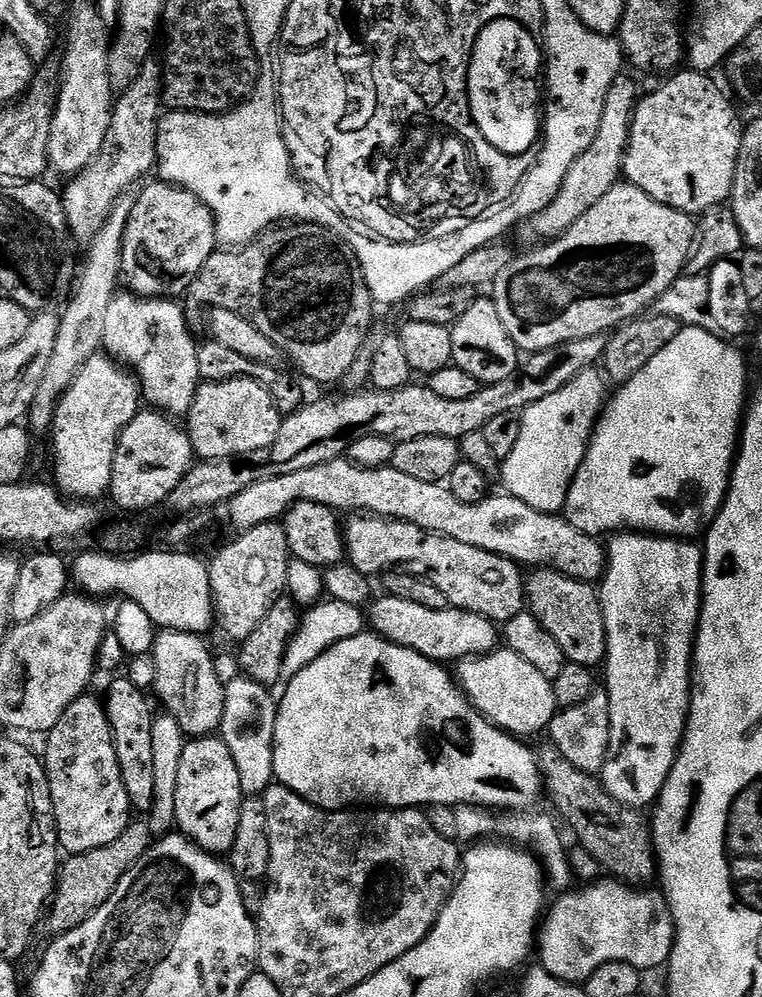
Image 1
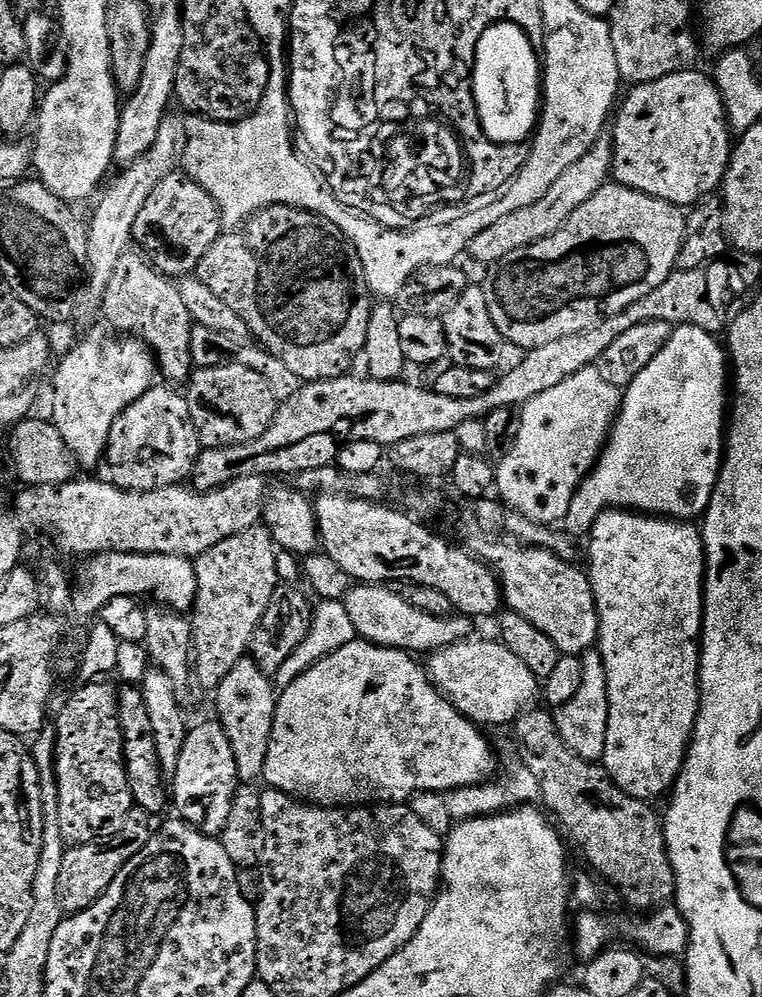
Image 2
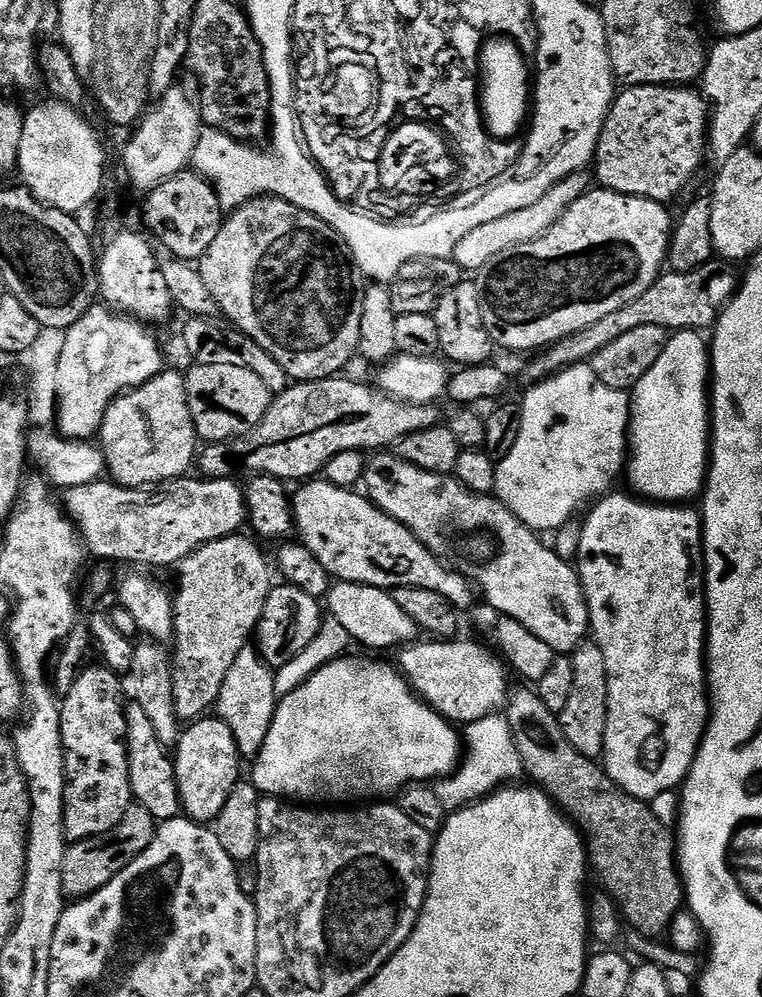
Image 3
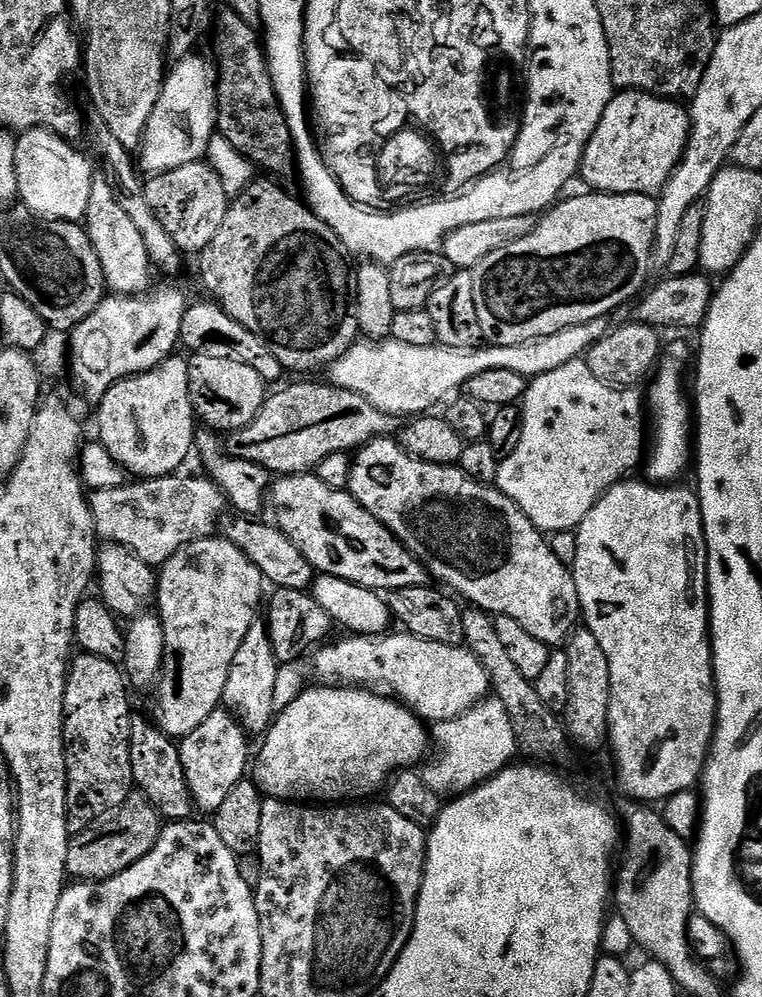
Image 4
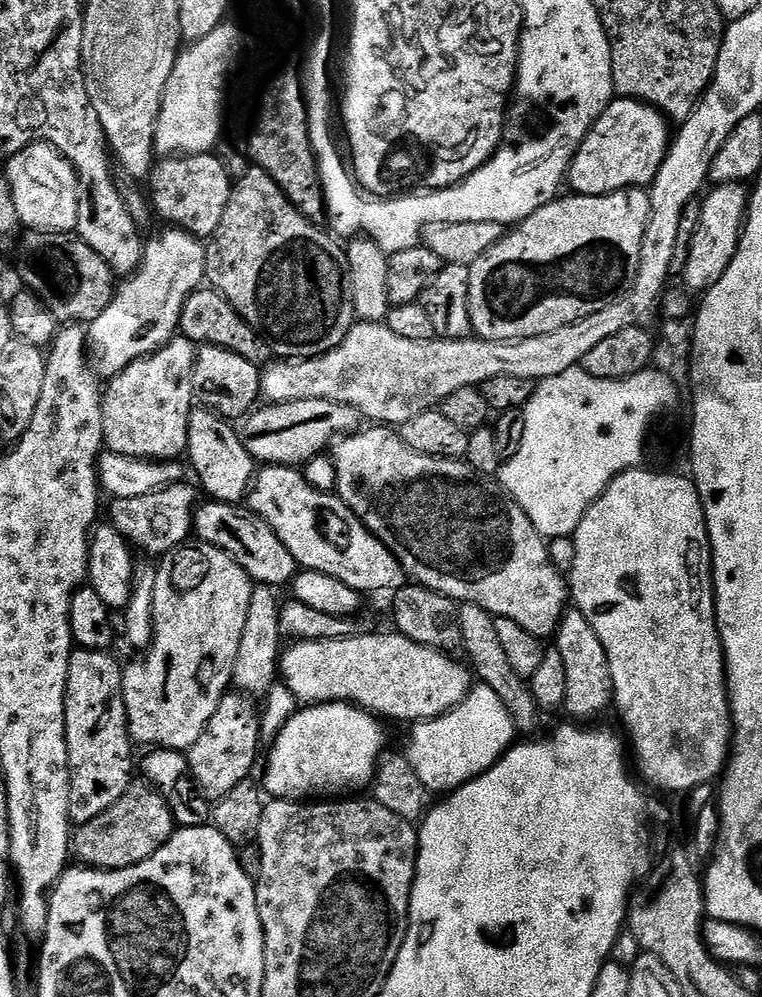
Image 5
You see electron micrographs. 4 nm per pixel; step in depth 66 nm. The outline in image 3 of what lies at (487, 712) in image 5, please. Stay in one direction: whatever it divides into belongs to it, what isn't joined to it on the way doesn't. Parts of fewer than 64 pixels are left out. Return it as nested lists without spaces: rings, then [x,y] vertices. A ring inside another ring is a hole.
[[[507,715],[487,716],[478,722],[467,725],[462,736],[466,745],[466,755],[461,759],[451,776],[441,779],[438,791],[446,806],[467,806],[476,804],[492,795],[501,786],[516,782],[525,775],[518,746],[514,746],[514,734],[510,730]]]

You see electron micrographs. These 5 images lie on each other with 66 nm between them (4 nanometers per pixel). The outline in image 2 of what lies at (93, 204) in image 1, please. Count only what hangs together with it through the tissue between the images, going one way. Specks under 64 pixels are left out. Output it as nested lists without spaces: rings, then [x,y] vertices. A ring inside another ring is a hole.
[[[170,2],[165,8],[159,9],[151,21],[152,37],[150,46],[143,56],[142,74],[138,78],[135,88],[131,89],[129,100],[123,101],[120,109],[120,121],[116,131],[116,152],[114,160],[117,165],[133,164],[142,154],[154,144],[162,122],[169,115],[168,103],[174,100],[174,82],[180,58],[182,56],[182,22],[180,21],[179,3]]]

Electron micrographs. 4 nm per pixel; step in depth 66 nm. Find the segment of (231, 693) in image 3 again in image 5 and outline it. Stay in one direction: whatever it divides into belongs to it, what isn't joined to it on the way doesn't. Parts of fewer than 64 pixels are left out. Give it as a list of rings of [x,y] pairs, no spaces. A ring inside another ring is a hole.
[[[253,587],[250,594],[250,610],[246,610],[246,627],[242,630],[242,642],[238,646],[238,658],[234,658],[232,684],[241,693],[249,697],[267,697],[268,691],[278,680],[278,667],[282,653],[282,637],[280,635],[281,601],[271,587]]]

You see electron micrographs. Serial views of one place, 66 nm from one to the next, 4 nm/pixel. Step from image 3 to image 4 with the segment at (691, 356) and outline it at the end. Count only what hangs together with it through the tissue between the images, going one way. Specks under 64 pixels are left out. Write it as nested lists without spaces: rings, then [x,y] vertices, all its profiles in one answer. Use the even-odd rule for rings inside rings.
[[[684,344],[667,345],[658,364],[650,396],[650,416],[656,419],[656,445],[651,445],[648,472],[653,481],[676,482],[684,471],[689,471],[694,460],[694,412],[690,407],[690,396],[684,393],[684,363],[690,360],[688,348]]]

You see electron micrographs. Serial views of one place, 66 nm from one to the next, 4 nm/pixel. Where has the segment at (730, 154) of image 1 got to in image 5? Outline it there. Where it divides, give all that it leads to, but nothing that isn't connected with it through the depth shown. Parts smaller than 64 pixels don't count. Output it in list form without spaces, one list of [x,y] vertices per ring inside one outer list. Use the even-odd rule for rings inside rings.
[[[613,99],[594,122],[568,167],[566,184],[578,196],[605,196],[623,188],[647,189],[668,153],[670,121],[640,100]]]

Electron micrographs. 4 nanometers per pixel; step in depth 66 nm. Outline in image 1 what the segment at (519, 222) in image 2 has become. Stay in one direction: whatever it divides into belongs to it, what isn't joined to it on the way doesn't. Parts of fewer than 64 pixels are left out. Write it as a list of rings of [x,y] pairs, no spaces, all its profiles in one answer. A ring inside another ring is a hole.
[[[621,74],[614,78],[610,90],[606,94],[606,106],[602,106],[602,122],[598,122],[598,134],[594,134],[594,142],[570,166],[570,171],[562,182],[562,190],[558,190],[558,196],[546,210],[534,214],[529,220],[524,220],[515,229],[514,236],[520,240],[536,239],[536,242],[551,242],[557,236],[570,230],[586,210],[596,205],[615,184],[621,183],[624,171],[624,154],[630,136],[632,125],[632,111],[636,109],[638,91],[636,84],[627,74]]]

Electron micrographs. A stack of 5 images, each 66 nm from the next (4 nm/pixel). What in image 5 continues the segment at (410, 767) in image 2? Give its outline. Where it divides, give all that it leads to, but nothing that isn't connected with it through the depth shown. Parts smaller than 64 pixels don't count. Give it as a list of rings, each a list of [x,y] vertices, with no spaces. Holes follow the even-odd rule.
[[[313,704],[301,707],[288,719],[286,726],[267,749],[268,765],[264,768],[262,788],[274,800],[298,800],[301,802],[328,802],[333,798],[352,798],[371,785],[376,777],[376,765],[385,755],[388,732],[372,713],[355,704]]]

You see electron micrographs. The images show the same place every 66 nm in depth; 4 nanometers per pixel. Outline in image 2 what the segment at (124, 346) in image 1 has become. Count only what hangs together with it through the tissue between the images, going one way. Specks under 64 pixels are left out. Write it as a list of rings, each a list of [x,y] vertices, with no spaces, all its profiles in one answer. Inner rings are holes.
[[[139,251],[125,252],[114,266],[114,278],[110,278],[110,286],[106,286],[102,320],[103,316],[113,333],[135,338],[152,353],[160,376],[180,385],[189,379],[193,371],[190,358],[192,319],[182,302],[179,287],[169,277],[153,270]]]

